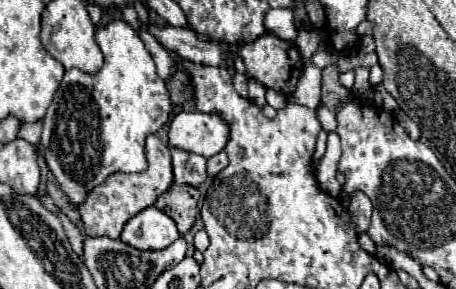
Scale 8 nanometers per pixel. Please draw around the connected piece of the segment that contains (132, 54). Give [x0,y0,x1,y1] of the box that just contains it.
[40,20,170,206]

